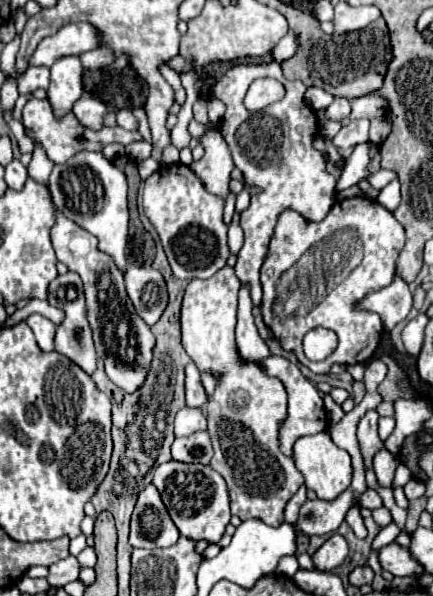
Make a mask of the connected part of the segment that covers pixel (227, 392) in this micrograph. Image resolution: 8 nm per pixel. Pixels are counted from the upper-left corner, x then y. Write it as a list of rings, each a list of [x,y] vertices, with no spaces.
[[[224,265],[214,277],[194,279],[188,283],[180,309],[180,327],[182,327],[182,345],[192,357],[200,371],[220,373],[220,383],[208,403],[202,407],[208,419],[208,433],[214,445],[214,457],[210,467],[218,471],[228,483],[230,509],[232,515],[246,519],[260,519],[266,525],[278,527],[284,523],[284,509],[298,487],[304,483],[302,473],[296,469],[294,459],[286,457],[278,447],[278,423],[286,417],[286,391],[282,383],[274,377],[266,377],[258,363],[242,363],[236,353],[234,327],[236,327],[236,307],[238,307],[238,289],[240,281],[234,275],[234,269]]]

